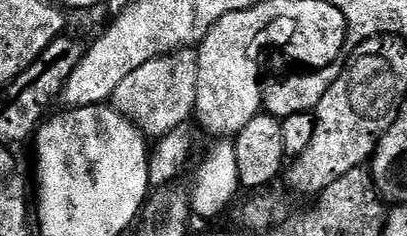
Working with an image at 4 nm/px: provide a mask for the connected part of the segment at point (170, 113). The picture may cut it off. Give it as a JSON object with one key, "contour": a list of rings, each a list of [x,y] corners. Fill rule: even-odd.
{"contour":[[[182,48],[171,54],[161,54],[155,60],[147,60],[135,72],[115,88],[111,102],[119,113],[130,118],[150,139],[160,140],[180,127],[184,118],[194,113],[197,104],[196,49]]]}

